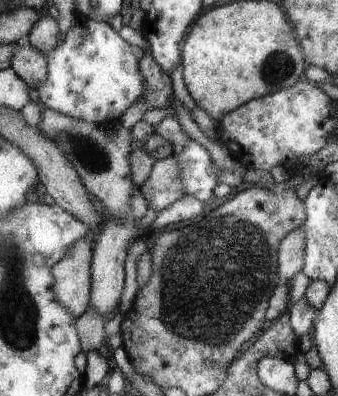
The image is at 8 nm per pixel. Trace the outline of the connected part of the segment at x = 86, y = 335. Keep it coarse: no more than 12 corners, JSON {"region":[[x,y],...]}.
{"region":[[88,308],[76,326],[83,353],[102,352],[110,316]]}

